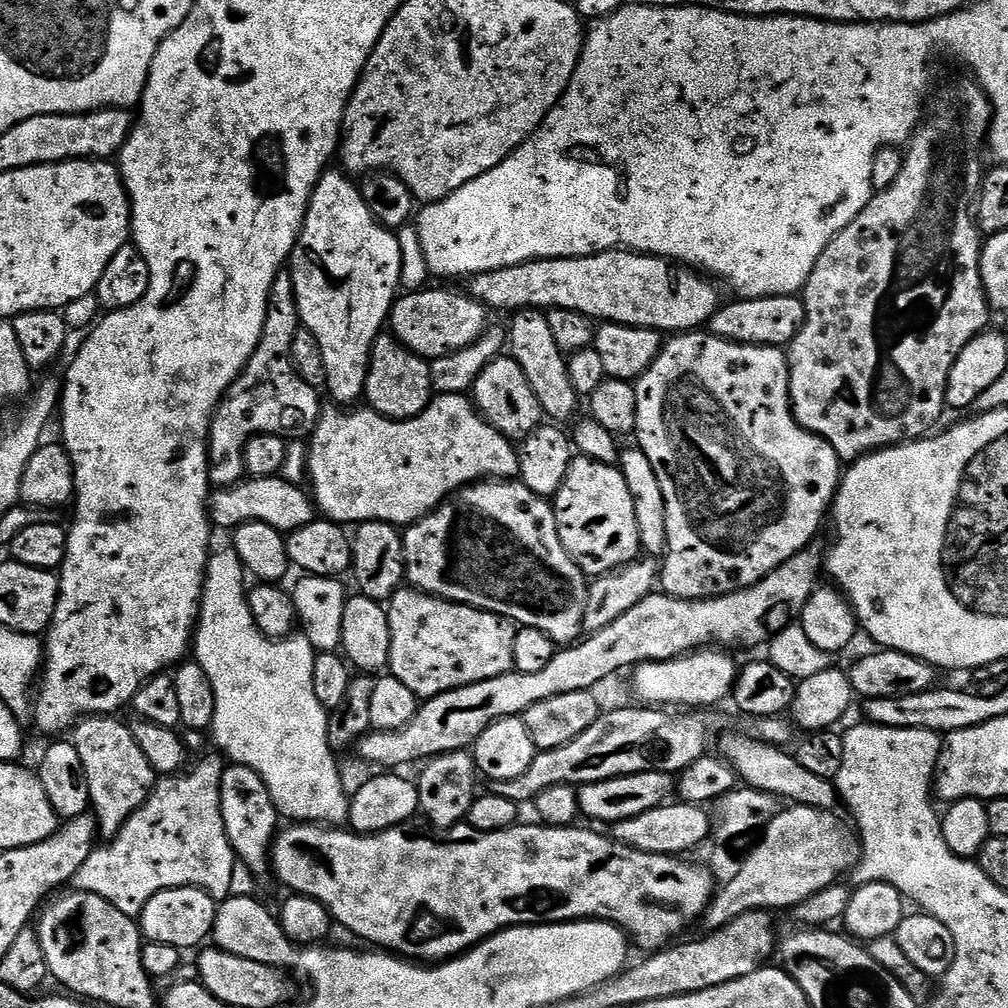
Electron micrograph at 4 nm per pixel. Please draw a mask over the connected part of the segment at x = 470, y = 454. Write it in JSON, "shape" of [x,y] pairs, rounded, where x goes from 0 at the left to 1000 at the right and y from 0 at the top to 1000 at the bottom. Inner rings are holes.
{"shape":[[[430,392],[425,404],[405,417],[386,417],[364,403],[353,403],[348,407],[328,404],[318,408],[317,417],[308,430],[310,438],[305,438],[304,472],[308,480],[310,476],[308,491],[313,497],[314,505],[338,522],[362,520],[365,516],[404,522],[419,515],[424,508],[430,508],[453,484],[481,474],[512,474],[516,471],[513,441],[484,420],[463,392]]]}

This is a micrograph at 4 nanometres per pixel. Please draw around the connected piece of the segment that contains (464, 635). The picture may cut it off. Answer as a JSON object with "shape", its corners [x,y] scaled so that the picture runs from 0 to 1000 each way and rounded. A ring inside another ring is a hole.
{"shape":[[[408,581],[396,583],[384,596],[383,606],[387,617],[387,669],[418,695],[448,683],[494,673],[510,664],[513,620],[501,611],[452,599]]]}

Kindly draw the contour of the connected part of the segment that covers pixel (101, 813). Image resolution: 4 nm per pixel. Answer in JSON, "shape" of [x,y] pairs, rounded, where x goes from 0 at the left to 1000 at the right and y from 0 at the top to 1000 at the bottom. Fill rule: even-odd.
{"shape":[[[92,708],[82,711],[70,723],[69,736],[81,752],[85,764],[85,776],[89,784],[90,809],[95,811],[98,828],[112,831],[131,809],[142,799],[157,774],[157,767],[151,763],[141,740],[133,736],[133,728],[126,717],[115,714],[111,708]]]}

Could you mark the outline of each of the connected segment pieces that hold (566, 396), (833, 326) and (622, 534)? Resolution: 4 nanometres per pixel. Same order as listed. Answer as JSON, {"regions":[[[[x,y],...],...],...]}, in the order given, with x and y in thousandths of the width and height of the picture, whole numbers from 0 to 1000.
{"regions":[[[[517,306],[508,315],[508,321],[503,326],[503,344],[508,356],[514,359],[514,363],[518,363],[518,369],[525,376],[530,391],[534,391],[534,399],[541,414],[548,419],[566,418],[572,412],[570,409],[575,405],[577,394],[565,377],[563,353],[554,343],[554,339],[550,339],[550,330],[546,327],[543,313],[530,306]]],[[[967,78],[944,79],[941,83],[935,84],[930,91],[928,88],[923,99],[923,111],[926,111],[926,115],[922,114],[914,122],[899,144],[895,173],[891,173],[887,185],[869,190],[862,197],[861,203],[849,213],[847,220],[836,226],[823,240],[823,244],[815,248],[815,256],[812,256],[796,287],[798,322],[780,345],[786,410],[790,413],[790,418],[801,429],[807,429],[809,433],[814,433],[819,438],[823,438],[823,442],[827,442],[837,458],[852,456],[862,448],[883,444],[886,440],[898,440],[901,437],[911,437],[924,430],[930,424],[928,421],[932,419],[933,412],[938,409],[938,383],[950,351],[954,351],[956,344],[981,324],[982,303],[972,275],[974,231],[968,220],[966,203],[978,174],[978,163],[972,160],[972,150],[977,150],[980,128],[984,126],[984,101]]],[[[572,451],[562,474],[550,493],[554,534],[562,542],[562,550],[584,573],[599,571],[627,559],[636,551],[633,514],[629,510],[629,494],[621,474],[611,460],[593,458],[584,452]]]]}

